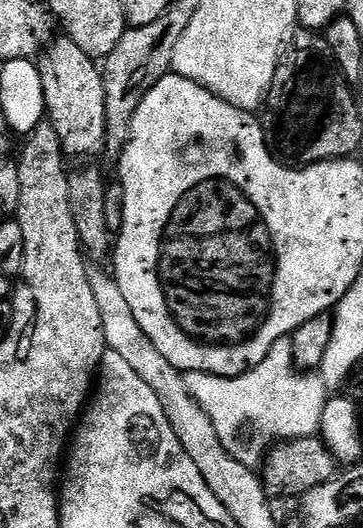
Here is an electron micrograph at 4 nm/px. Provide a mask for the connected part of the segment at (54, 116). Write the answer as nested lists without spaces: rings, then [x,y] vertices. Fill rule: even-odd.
[[[58,36],[42,50],[36,65],[40,84],[44,84],[48,120],[56,128],[56,136],[60,136],[63,155],[71,159],[101,155],[106,144],[106,113],[104,80],[99,63],[89,58],[71,38]]]

